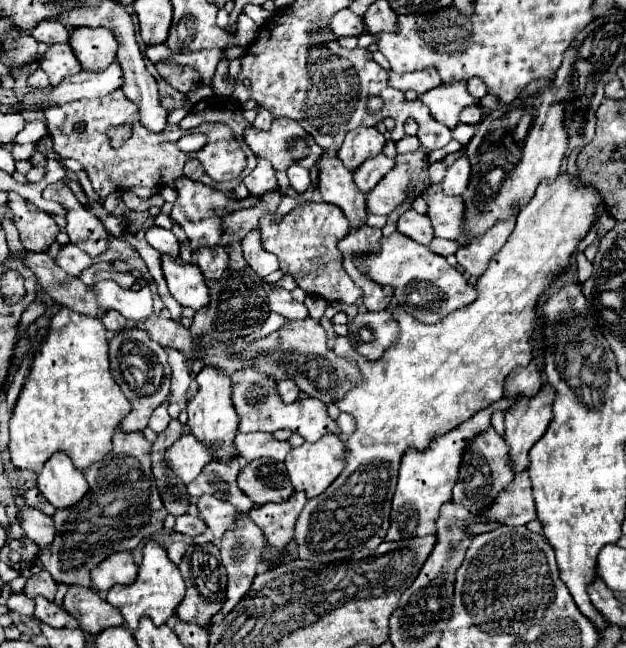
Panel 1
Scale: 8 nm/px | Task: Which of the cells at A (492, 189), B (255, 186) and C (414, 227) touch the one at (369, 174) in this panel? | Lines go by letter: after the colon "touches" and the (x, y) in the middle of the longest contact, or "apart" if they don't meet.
A: apart
B: apart
C: apart

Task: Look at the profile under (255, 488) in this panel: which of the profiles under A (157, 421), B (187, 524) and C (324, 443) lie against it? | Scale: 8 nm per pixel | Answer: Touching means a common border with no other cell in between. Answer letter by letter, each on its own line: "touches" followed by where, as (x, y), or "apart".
A: apart
B: apart
C: touches (288, 476)

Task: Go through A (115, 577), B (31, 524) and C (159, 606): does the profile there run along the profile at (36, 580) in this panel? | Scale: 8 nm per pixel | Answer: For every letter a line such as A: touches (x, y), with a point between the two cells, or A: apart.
A: apart
B: apart
C: apart

